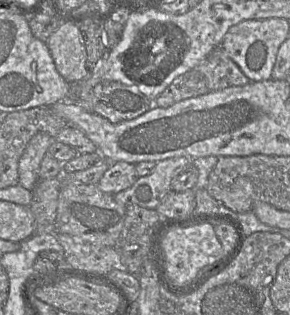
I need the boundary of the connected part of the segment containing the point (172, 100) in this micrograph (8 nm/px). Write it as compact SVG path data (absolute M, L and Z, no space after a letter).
M191 69L178 76L155 99L154 106L168 108L182 100L197 97L209 92L205 77L197 70Z

